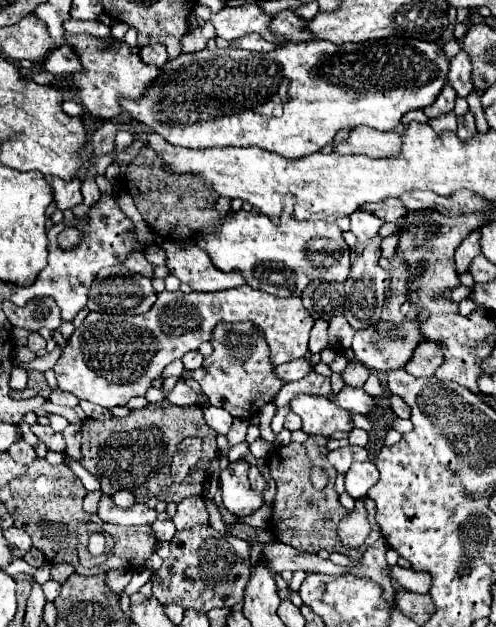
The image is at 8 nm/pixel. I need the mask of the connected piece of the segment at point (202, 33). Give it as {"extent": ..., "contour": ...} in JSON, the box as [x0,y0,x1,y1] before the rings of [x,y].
{"extent":[180,22,214,54],"contour":[[[206,22],[202,28],[190,30],[188,34],[182,36],[182,40],[180,40],[182,52],[180,52],[180,54],[192,54],[192,52],[206,50],[206,48],[208,48],[208,46],[206,46],[208,38],[214,38],[214,32],[212,32],[212,26]]]}

